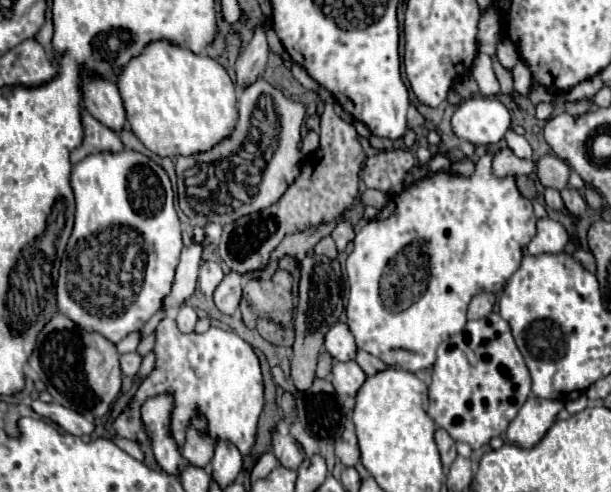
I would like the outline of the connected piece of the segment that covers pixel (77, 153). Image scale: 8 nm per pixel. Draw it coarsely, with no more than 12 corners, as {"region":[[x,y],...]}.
{"region":[[82,113],[84,143],[74,149],[74,165],[94,153],[118,153],[124,149],[120,137]]}

